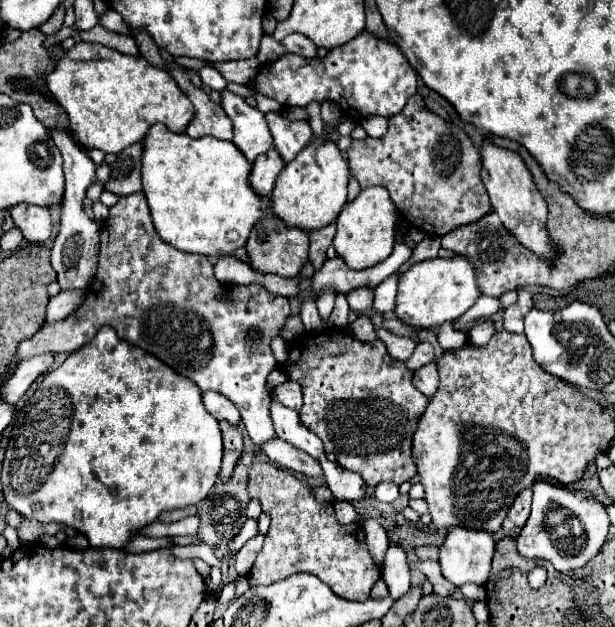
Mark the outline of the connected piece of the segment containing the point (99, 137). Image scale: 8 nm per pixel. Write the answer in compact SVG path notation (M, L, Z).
M78 42L76 46L72 46L66 52L66 56L56 64L54 72L50 72L46 76L46 84L48 84L48 90L54 94L54 98L66 110L66 114L72 122L70 130L74 132L76 140L88 150L100 148L106 154L118 154L126 146L142 142L142 136L146 136L146 132L148 132L148 128L152 128L152 124L162 122L172 132L182 134L186 130L188 122L194 118L192 102L188 100L186 94L180 92L180 88L170 72L154 68L142 56L126 56L126 54L110 50L102 44Z

